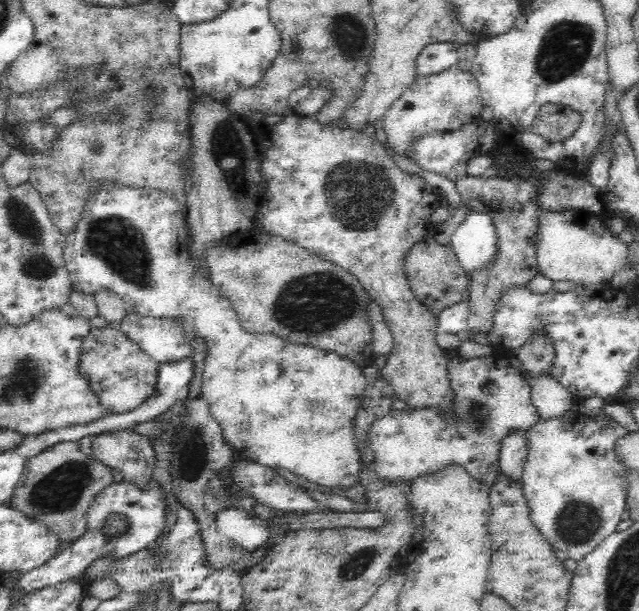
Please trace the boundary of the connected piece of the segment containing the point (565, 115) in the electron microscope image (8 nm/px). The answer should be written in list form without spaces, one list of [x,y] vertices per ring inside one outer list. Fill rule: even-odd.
[[[547,103],[539,109],[531,130],[551,142],[561,142],[577,130],[581,115],[571,107]]]

